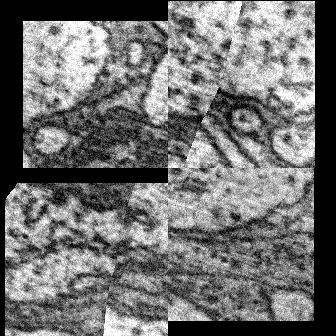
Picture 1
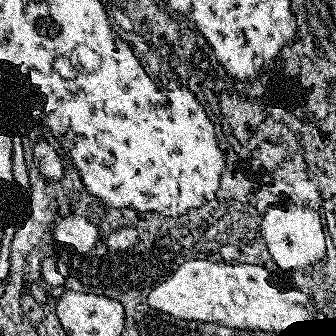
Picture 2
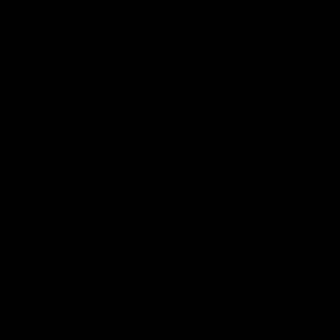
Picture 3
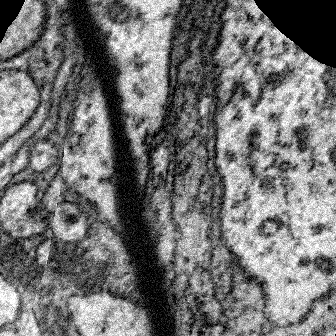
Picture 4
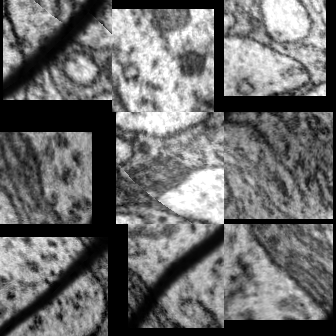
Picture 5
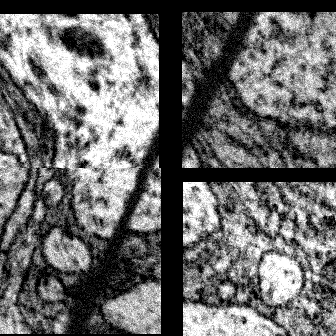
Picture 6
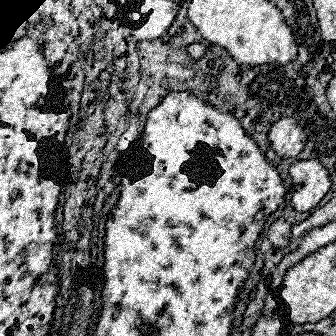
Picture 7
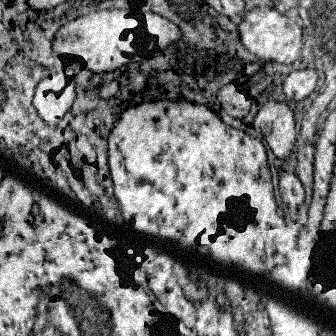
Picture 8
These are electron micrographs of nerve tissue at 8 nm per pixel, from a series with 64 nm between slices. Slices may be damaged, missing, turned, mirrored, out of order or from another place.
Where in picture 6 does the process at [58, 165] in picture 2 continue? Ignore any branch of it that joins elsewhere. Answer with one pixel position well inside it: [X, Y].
[54, 193]

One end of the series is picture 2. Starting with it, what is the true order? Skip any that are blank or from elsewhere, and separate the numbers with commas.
2, 6, 5, 7, 4, 8, 1

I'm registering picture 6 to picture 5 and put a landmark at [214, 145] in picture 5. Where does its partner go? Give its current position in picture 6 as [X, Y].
[203, 282]

